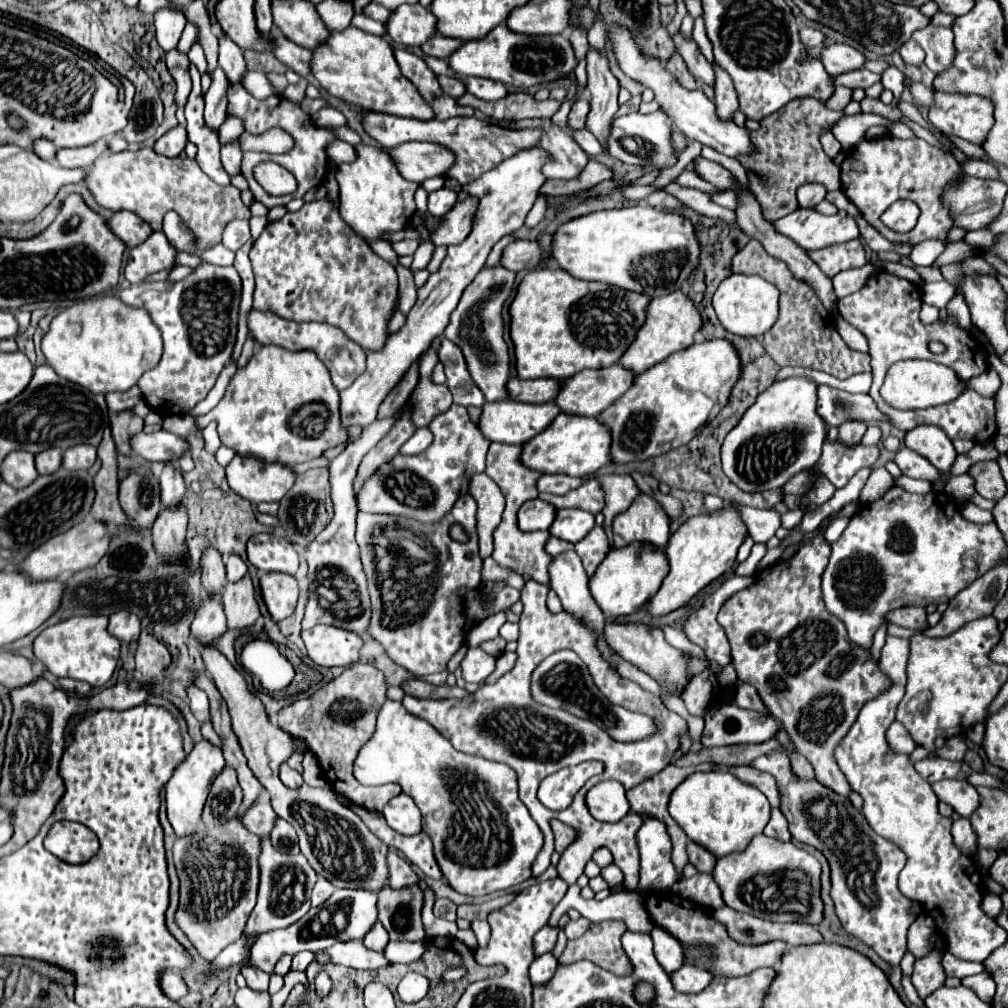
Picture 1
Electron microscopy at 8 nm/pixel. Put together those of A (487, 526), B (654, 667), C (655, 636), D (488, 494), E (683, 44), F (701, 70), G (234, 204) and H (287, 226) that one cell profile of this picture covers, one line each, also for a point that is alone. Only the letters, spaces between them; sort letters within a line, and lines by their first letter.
A D
B C
E F
G
H

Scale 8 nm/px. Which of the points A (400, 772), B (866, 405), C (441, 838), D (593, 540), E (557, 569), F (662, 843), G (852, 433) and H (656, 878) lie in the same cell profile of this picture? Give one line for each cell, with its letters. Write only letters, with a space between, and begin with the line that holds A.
A C
B
D
E
F H
G

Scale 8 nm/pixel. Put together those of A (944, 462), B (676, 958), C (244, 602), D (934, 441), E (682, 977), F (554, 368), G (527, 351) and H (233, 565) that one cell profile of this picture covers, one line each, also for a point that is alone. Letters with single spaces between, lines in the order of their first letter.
A D
B
C
E
F G
H

